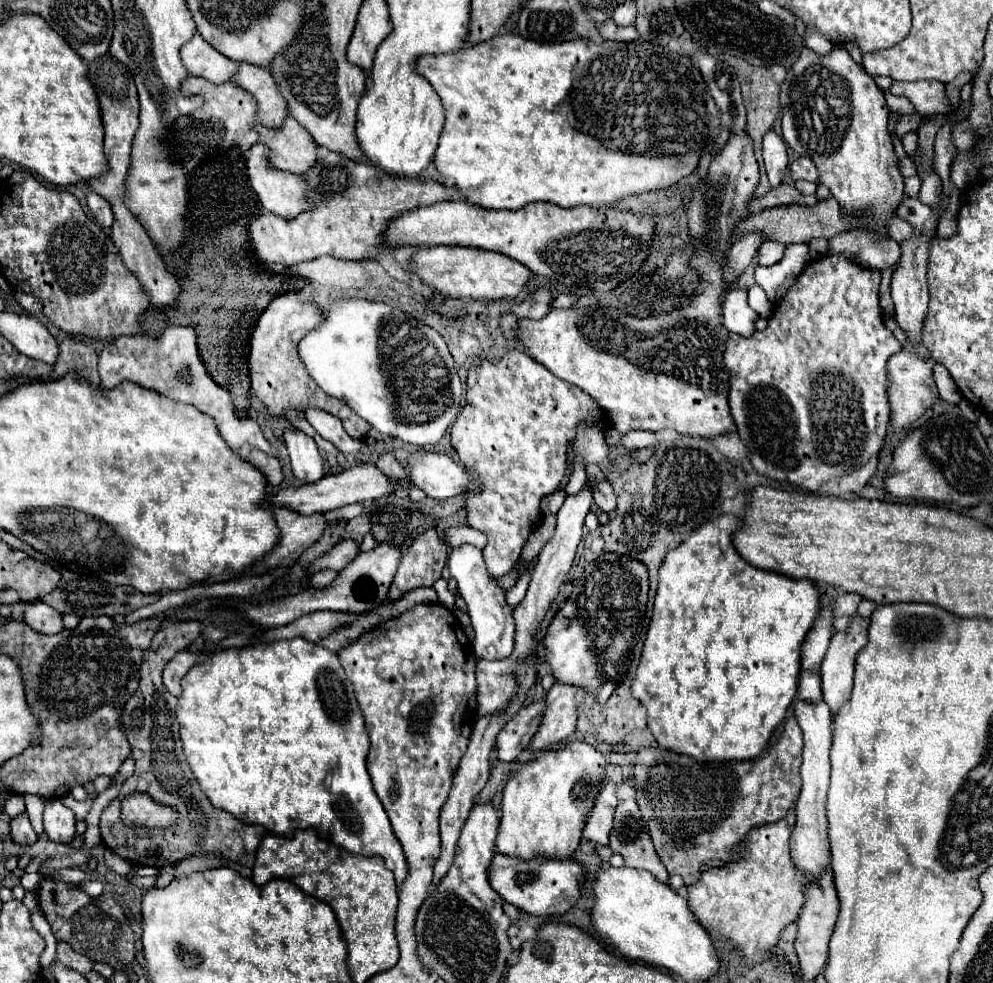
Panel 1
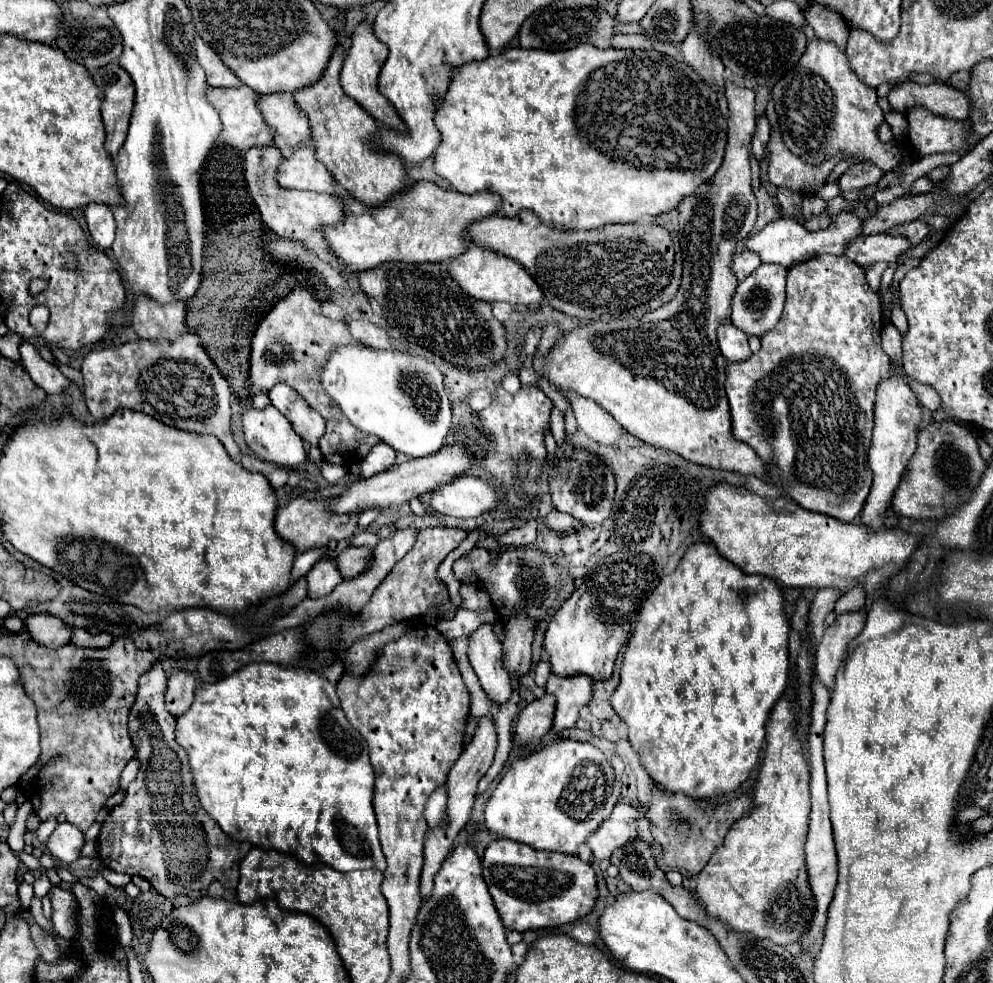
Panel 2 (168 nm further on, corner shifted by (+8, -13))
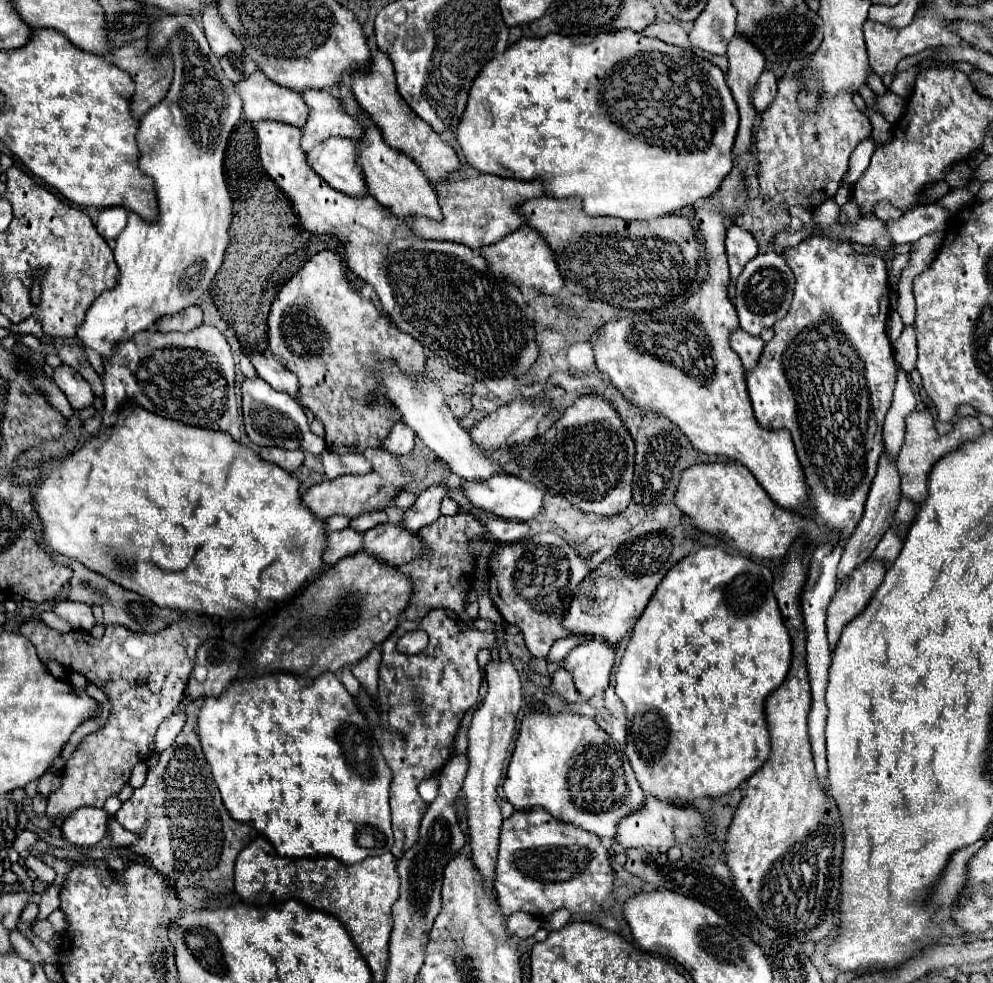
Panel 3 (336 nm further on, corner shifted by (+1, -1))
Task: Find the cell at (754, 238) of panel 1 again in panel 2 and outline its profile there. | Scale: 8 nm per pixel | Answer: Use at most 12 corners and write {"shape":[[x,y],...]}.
{"shape":[[853,212],[827,230],[807,232],[779,218],[743,242],[763,262],[791,264],[843,254],[861,234]]}

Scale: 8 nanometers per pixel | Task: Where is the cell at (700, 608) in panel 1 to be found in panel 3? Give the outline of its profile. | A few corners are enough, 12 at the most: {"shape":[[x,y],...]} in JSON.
{"shape":[[700,548],[616,672],[640,788],[692,804],[770,754],[772,572]]}

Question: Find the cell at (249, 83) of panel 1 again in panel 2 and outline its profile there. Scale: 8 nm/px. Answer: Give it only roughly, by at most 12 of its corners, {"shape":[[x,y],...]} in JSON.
{"shape":[[259,94],[257,106],[283,158],[309,142],[291,94]]}

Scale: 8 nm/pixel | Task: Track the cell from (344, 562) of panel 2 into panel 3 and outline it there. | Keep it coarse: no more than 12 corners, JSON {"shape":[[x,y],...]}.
{"shape":[[402,524],[364,534],[364,550],[390,566],[426,554]]}

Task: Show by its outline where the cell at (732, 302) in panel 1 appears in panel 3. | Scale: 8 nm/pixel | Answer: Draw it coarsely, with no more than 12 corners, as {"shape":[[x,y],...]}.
{"shape":[[738,330],[730,336],[732,350],[746,372],[756,368],[764,342]]}

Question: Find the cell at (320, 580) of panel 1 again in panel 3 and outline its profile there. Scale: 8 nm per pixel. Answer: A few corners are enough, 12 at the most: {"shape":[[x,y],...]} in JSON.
{"shape":[[350,526],[328,536],[324,564],[352,556],[362,548],[362,532]]}

